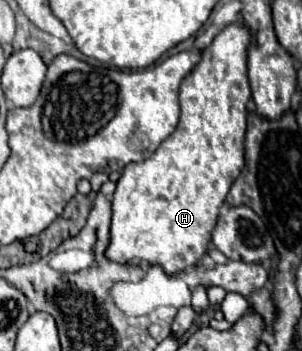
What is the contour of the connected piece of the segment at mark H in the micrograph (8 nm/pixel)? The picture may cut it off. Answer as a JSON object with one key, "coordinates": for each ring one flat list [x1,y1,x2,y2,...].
{"coordinates":[[240,23,228,25,202,53,200,63,184,77,180,85,180,123,176,131,160,143,160,147,142,163,124,167,112,195,112,225,110,245,104,251,106,259,116,263,148,263,158,265,166,275,178,275,206,255,212,229,224,199,244,167,244,131,246,107,252,91,248,87,244,47,248,47,248,31]]}

